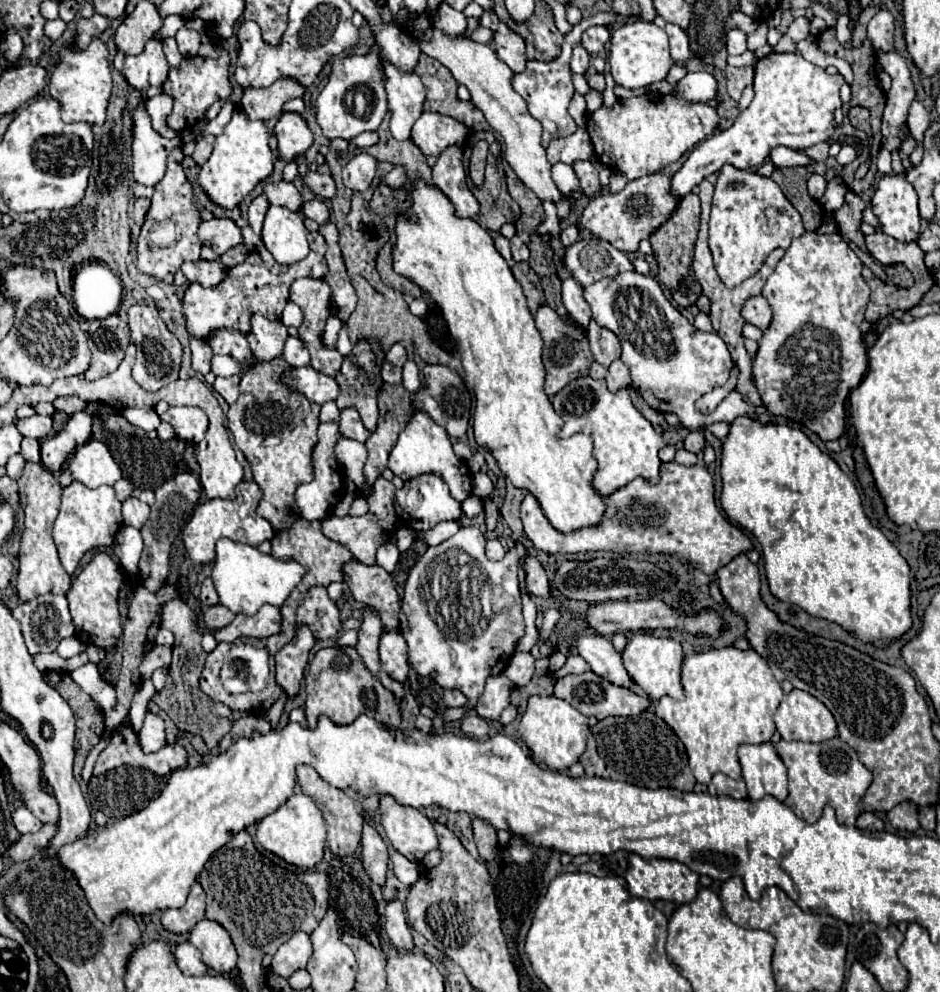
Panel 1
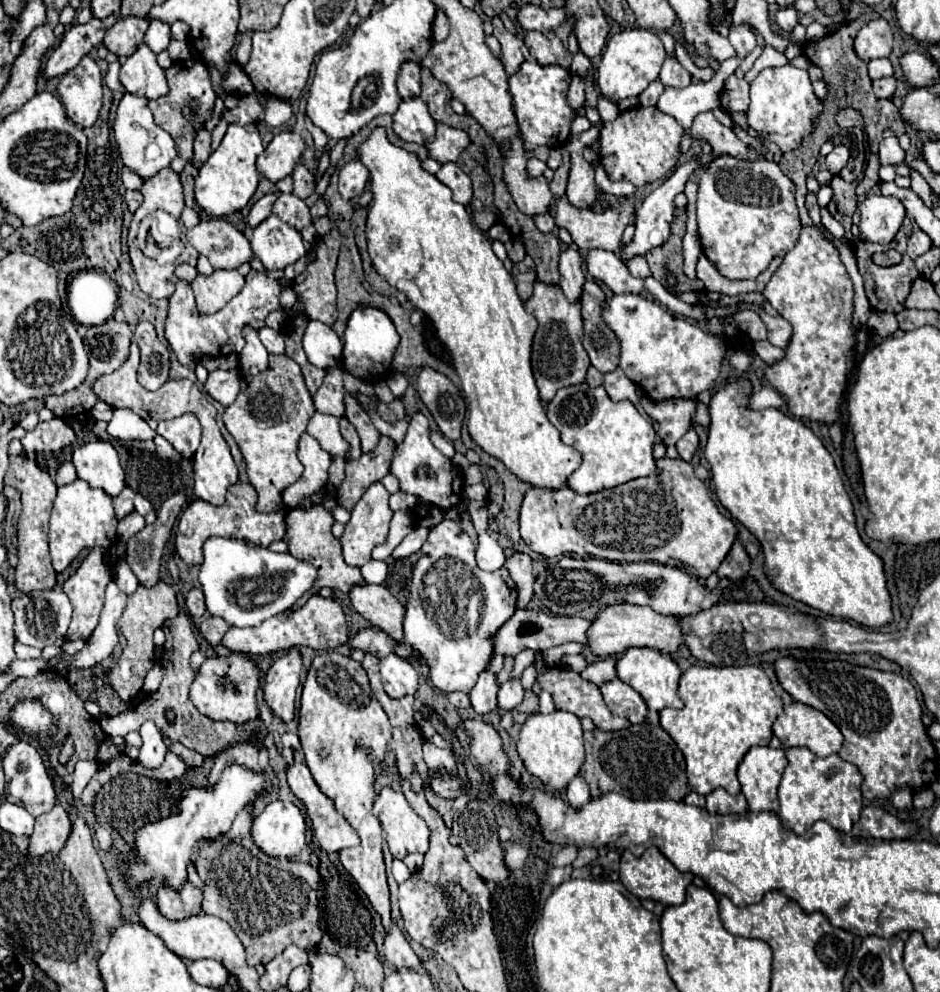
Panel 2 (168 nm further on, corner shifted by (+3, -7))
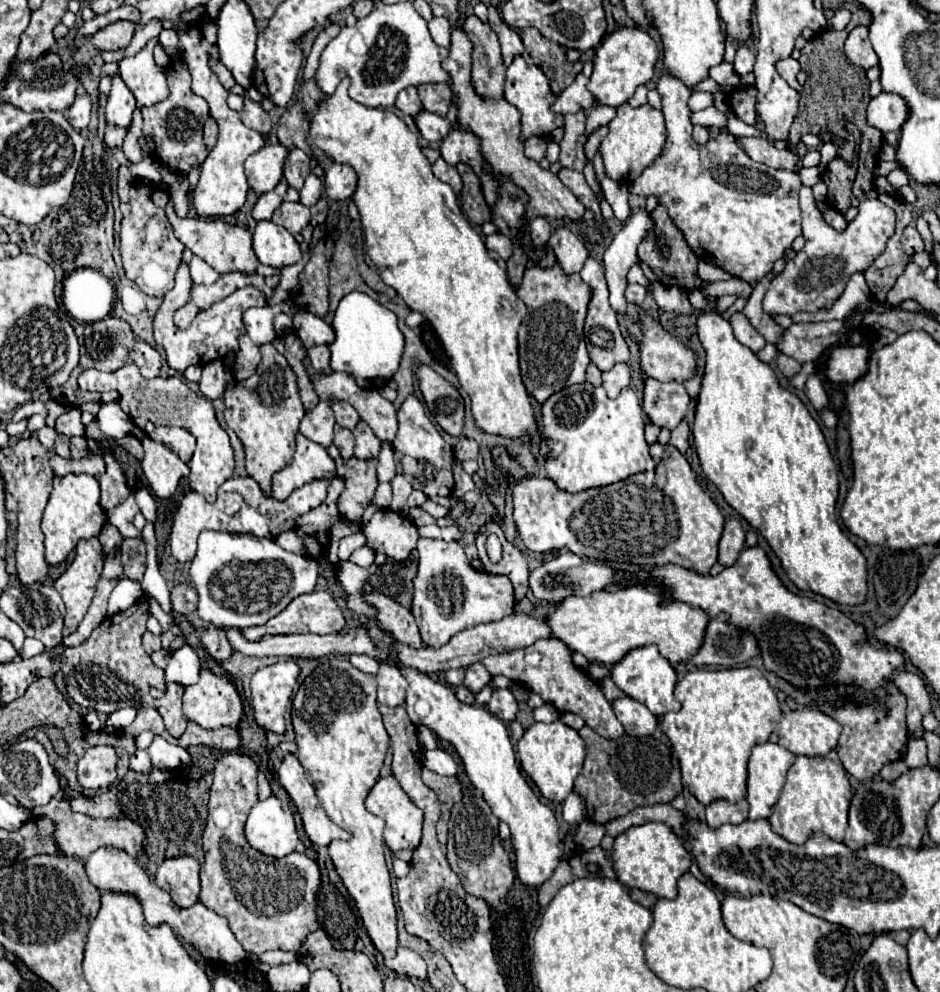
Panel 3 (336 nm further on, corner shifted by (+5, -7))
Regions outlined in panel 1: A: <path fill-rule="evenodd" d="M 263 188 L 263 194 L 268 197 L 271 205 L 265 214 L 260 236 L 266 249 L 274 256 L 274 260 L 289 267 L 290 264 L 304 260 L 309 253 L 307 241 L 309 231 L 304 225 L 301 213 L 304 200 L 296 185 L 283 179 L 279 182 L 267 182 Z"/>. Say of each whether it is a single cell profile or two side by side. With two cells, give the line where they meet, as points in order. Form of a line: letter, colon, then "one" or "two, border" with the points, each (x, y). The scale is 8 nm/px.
A: two, border (271, 205), (282, 205), (300, 213)

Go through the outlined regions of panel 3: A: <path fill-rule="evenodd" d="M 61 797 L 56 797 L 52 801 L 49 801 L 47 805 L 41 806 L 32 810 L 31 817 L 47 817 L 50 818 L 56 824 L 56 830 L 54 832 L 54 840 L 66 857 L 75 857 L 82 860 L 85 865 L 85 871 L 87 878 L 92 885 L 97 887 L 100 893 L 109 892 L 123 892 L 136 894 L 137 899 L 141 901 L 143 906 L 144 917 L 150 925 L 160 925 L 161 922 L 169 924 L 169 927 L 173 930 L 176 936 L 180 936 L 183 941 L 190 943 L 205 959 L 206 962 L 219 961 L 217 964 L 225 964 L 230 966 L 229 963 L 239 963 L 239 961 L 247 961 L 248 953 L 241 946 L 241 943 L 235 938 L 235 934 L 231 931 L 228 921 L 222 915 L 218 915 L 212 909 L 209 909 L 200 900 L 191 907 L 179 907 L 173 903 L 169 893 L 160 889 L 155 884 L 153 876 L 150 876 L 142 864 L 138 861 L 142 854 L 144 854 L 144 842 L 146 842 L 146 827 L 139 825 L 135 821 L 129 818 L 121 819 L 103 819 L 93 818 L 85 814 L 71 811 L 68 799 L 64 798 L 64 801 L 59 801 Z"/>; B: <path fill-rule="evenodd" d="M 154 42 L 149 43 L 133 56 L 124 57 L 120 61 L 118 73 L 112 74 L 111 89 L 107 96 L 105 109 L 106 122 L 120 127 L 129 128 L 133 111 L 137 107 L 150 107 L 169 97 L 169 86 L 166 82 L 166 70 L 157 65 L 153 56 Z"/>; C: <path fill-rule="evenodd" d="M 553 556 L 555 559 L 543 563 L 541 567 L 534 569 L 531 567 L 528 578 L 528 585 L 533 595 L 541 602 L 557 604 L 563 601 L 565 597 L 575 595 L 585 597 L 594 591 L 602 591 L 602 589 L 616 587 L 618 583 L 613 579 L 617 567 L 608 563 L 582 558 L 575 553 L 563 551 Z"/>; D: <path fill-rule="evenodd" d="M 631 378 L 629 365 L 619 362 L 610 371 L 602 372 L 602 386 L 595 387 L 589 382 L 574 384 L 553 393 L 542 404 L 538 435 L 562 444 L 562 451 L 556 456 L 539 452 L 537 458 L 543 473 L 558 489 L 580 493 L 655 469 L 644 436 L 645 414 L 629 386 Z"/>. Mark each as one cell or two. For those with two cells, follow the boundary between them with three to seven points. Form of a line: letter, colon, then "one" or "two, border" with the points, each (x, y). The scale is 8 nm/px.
A: two, border (137, 860), (122, 848), (107, 845), (100, 846), (83, 861)
B: two, border (118, 73), (134, 96), (138, 106)
C: one
D: two, border (603, 386), (604, 391), (611, 398), (614, 398), (625, 386), (628, 386)

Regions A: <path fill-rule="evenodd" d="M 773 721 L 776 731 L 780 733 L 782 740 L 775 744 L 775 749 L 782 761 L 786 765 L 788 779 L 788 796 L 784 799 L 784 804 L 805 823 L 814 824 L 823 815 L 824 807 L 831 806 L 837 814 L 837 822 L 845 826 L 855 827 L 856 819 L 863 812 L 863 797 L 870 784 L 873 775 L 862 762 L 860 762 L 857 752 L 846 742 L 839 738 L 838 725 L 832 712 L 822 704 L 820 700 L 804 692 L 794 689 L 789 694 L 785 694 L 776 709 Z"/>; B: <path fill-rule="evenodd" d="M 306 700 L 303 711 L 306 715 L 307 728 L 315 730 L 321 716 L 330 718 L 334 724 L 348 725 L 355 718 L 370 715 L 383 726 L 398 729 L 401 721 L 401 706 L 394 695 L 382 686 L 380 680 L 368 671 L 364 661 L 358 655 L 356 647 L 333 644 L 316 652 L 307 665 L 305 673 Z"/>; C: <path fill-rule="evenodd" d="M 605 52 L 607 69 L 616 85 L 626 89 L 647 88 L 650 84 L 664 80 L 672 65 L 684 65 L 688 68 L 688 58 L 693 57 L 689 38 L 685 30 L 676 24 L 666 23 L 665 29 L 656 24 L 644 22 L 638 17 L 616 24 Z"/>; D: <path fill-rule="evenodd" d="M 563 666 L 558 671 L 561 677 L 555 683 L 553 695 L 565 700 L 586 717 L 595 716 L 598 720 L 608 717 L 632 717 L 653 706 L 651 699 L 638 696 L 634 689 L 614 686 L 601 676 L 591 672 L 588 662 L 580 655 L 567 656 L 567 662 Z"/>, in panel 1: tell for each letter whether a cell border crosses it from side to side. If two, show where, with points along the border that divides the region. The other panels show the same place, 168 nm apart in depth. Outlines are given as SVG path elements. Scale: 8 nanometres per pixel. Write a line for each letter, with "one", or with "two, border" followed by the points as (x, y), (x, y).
A: two, border (838, 737), (835, 736), (816, 742), (782, 739)
B: one
C: two, border (665, 29), (669, 55), (675, 63)
D: two, border (590, 671), (568, 673), (561, 677)

